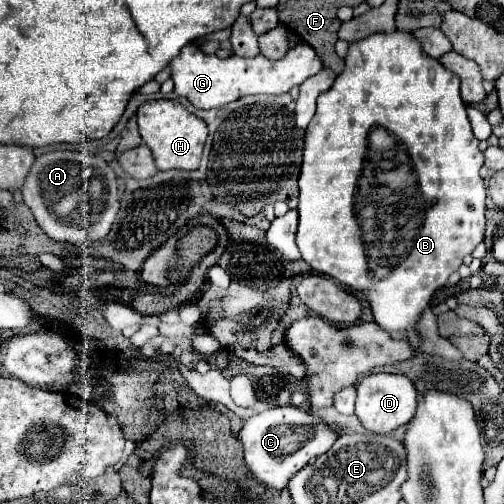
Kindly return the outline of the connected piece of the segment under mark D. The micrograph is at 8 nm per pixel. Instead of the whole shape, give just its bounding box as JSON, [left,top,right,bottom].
[356,373,418,433]

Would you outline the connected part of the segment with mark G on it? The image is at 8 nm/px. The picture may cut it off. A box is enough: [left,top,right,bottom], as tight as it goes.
[170,43,324,109]

